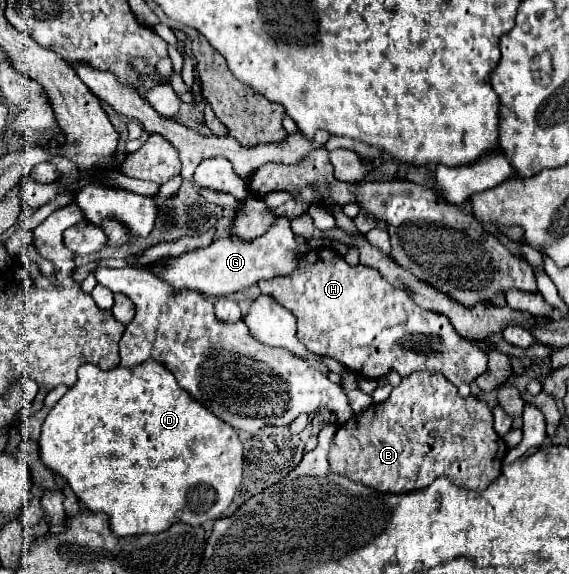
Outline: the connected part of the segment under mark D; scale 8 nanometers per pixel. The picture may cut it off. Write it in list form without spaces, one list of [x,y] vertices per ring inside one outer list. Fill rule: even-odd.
[[[149,358],[133,368],[117,366],[117,368],[107,370],[107,372],[95,364],[85,364],[83,368],[79,368],[77,374],[79,374],[79,380],[75,382],[75,386],[71,386],[65,392],[65,396],[47,414],[45,424],[43,424],[43,432],[39,438],[39,446],[41,446],[43,464],[49,466],[55,474],[61,474],[69,482],[69,486],[73,488],[73,492],[77,494],[77,498],[81,500],[81,504],[87,510],[105,512],[109,516],[111,530],[117,536],[133,536],[133,534],[159,534],[175,522],[201,526],[207,520],[219,518],[229,508],[229,504],[233,502],[233,496],[243,480],[243,446],[241,446],[241,440],[237,436],[237,430],[231,424],[219,420],[213,412],[209,412],[203,404],[199,404],[189,392],[185,392],[177,384],[175,376],[159,360]]]

